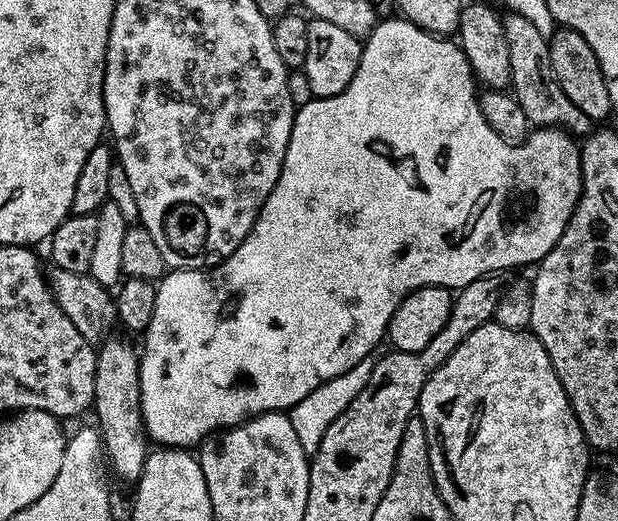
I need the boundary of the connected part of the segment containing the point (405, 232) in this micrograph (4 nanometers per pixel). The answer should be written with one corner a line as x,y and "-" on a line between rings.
383,17
375,24
370,35
367,36
363,43
363,56
357,65
357,73
353,77
353,81
349,81
349,85
344,91
337,93
333,97
325,97
324,99
308,98
308,103
304,107
302,104
296,110
293,129
289,137
289,145
285,149
281,173
277,177
277,185
273,185
273,193
269,193
265,205
261,205
257,221
253,225
253,229
245,237
245,241
241,241
241,245
237,245
235,252
228,259
217,264
216,267
210,269
171,269
158,280
155,289
157,293
157,305
153,305
153,319
149,321
146,332
142,336
142,339
144,338
143,347
141,346
141,354
139,357
143,425
148,436
154,442
155,439
159,442
156,444
162,445
167,449
191,449
196,445
202,444
208,435
225,431
229,427
238,427
240,423
246,423
248,419
254,419
256,415
265,415
269,411
278,411
280,413
290,412
292,407
304,401
305,397
308,397
309,393
317,389
318,386
321,386
322,383
329,381
331,378
341,377
347,370
353,369
365,356
372,354
376,350
374,347
379,342
384,342
387,334
387,326
397,309
397,305
401,305
403,298
411,291
416,291
422,287
458,289
469,285
469,281
477,281
477,277
481,277
482,275
504,273
503,271
509,270
510,267
523,267
526,263
531,263
530,265
538,264
539,260
545,258
550,253
553,245
557,245
561,233
565,233
565,225
569,225
569,217
573,213
573,209
577,205
579,194
581,193
580,144
572,136
568,135
566,131
554,125
532,130
524,143
512,145
506,143
501,137
497,137
497,133
493,133
489,121
483,116
483,110
479,104
479,95
477,94
477,90
475,91
475,87
477,88
475,74
471,71
469,61
465,57
465,53
458,42
451,37
434,35
431,31
426,31
417,25
413,25
408,19
402,17
394,18
385,19

